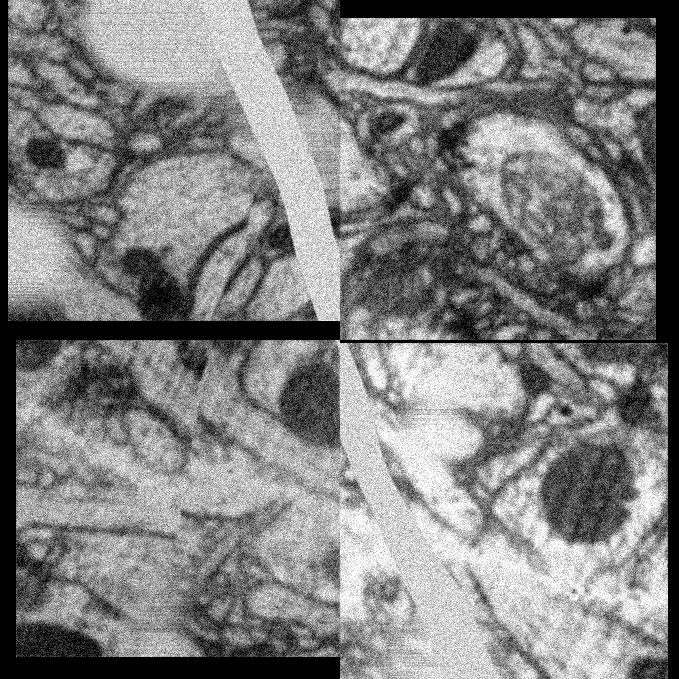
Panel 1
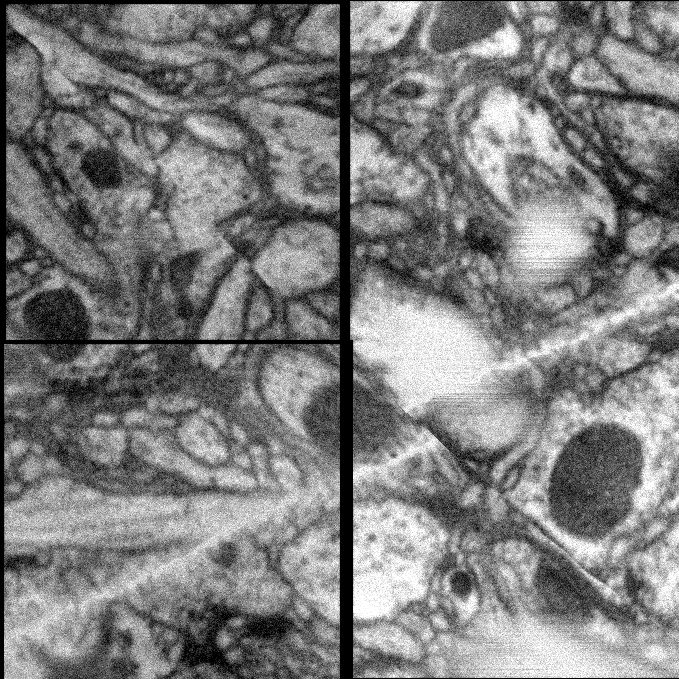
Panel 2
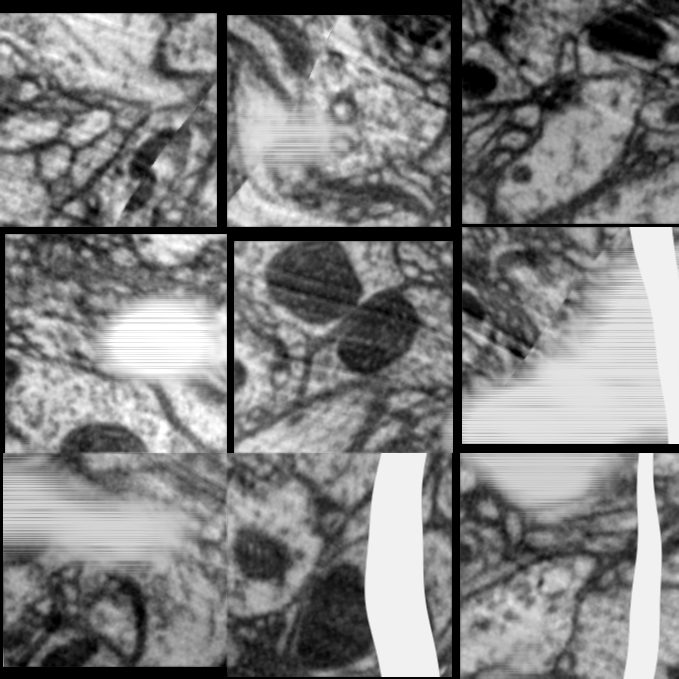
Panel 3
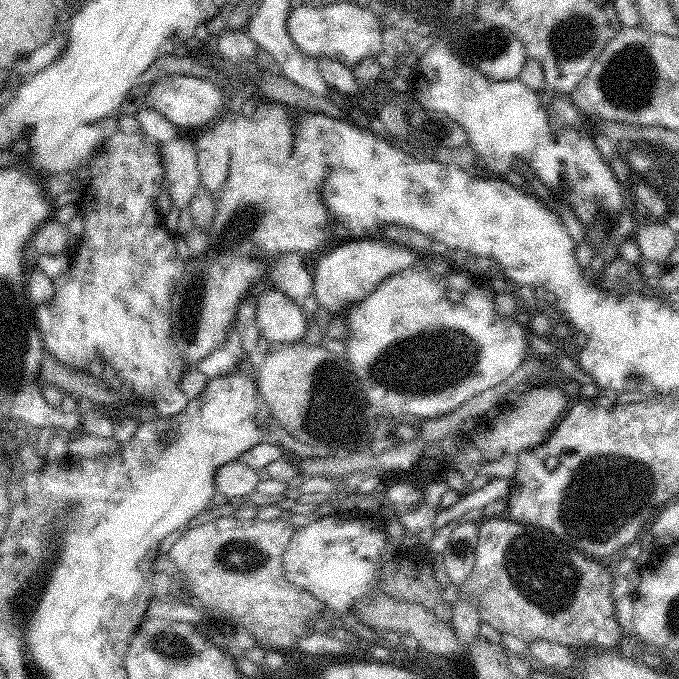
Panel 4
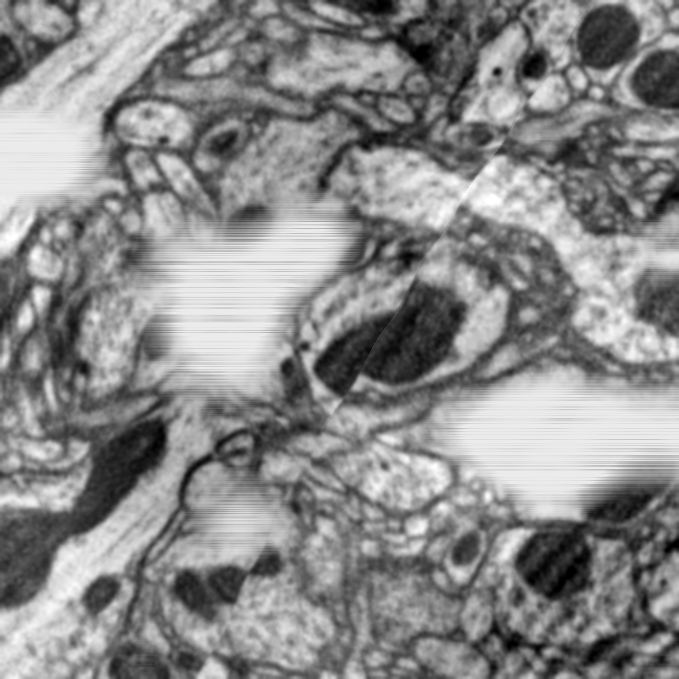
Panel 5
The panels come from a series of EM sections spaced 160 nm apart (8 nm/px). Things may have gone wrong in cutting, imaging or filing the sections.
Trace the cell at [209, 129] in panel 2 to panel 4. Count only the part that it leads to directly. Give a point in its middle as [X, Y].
[191, 102]

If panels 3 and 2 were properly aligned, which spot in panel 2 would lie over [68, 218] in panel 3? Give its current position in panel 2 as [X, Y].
[171, 231]

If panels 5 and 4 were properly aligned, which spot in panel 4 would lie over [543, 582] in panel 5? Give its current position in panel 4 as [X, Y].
[534, 584]

